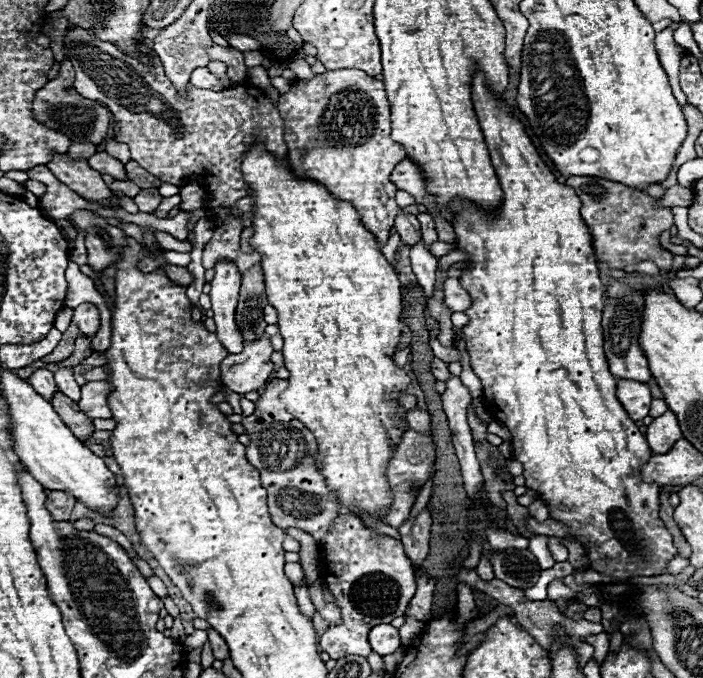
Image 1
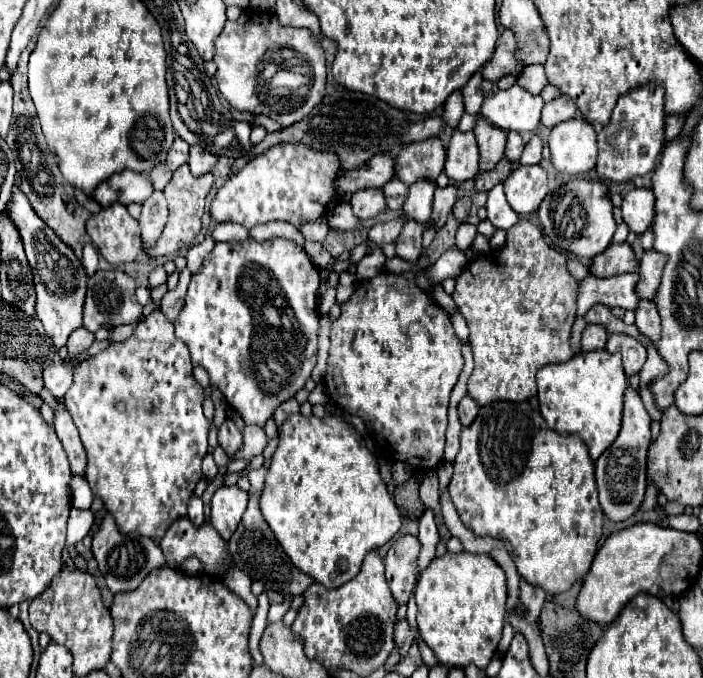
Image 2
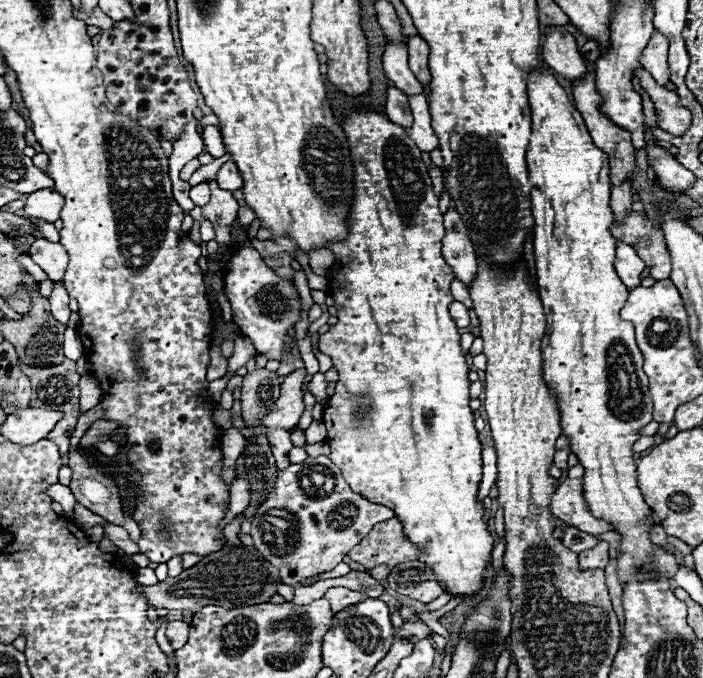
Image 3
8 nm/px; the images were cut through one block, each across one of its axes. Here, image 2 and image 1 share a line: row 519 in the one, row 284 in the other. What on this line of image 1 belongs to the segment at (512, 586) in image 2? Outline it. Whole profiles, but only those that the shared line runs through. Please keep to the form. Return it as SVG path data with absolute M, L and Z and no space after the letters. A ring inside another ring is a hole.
M448 278L444 282L444 306L452 312L462 312L462 310L470 308L470 304L472 304L472 300L460 286L458 278Z

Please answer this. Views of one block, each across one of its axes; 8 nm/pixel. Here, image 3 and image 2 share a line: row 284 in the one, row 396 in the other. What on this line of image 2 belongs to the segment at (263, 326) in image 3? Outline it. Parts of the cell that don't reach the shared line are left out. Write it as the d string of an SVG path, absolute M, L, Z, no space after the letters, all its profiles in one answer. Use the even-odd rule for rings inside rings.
M250 236L244 242L216 242L202 268L192 276L184 308L174 320L176 338L190 348L192 364L208 372L212 386L226 396L246 424L264 428L274 410L294 398L310 378L318 354L318 286L320 274L306 250L284 238L256 242Z

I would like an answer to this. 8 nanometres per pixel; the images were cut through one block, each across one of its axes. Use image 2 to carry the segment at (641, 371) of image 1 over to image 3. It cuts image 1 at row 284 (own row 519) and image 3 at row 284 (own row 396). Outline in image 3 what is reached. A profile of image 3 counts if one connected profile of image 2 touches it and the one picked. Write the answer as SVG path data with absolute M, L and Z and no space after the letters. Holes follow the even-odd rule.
M618 244L614 268L616 268L620 280L628 286L628 290L632 290L632 288L640 286L640 274L644 272L646 264L636 256L634 248L630 248L626 244Z

